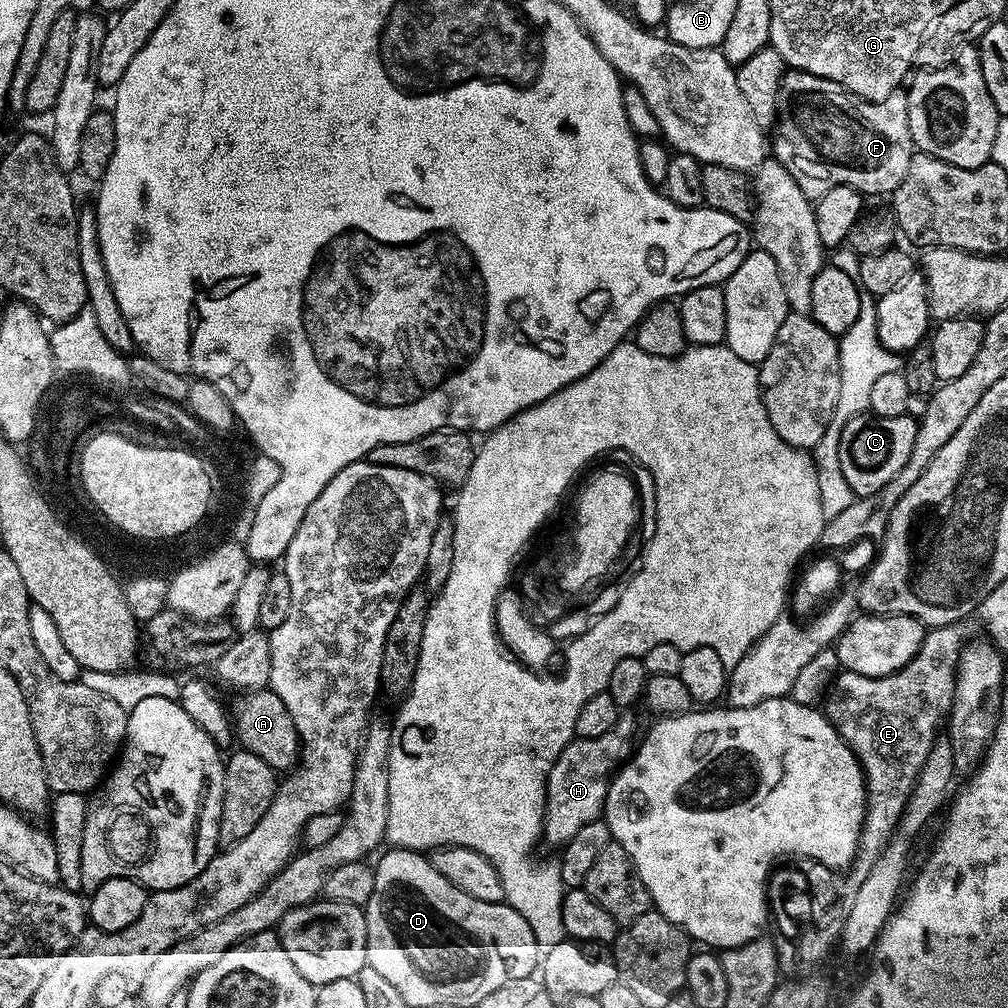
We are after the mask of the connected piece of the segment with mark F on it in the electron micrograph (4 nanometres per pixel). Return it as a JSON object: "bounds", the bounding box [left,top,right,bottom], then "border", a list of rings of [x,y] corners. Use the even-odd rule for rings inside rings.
{"bounds":[770,70,914,202],"border":[[[795,70],[785,71],[784,81],[780,83],[775,132],[776,137],[770,140],[771,155],[792,172],[798,186],[802,186],[802,194],[806,194],[813,202],[826,194],[826,190],[839,184],[854,186],[868,198],[887,197],[896,191],[902,178],[906,178],[906,170],[910,170],[910,158],[914,151],[907,91],[891,92],[885,100],[864,100],[858,94],[847,92],[838,82]]]}

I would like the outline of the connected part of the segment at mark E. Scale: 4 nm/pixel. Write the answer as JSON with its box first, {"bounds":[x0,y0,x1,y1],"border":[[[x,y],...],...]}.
{"bounds":[823,623,966,864],"border":[[[963,623],[947,624],[941,628],[929,627],[918,654],[914,654],[914,658],[910,658],[902,670],[889,676],[870,678],[866,674],[841,671],[823,701],[824,715],[858,758],[864,772],[864,785],[868,787],[868,808],[864,812],[864,825],[856,851],[859,863],[876,864],[883,854],[904,816],[904,807],[914,790],[922,766],[926,766],[926,758],[941,735],[948,713],[952,711],[952,699],[956,693],[956,667],[966,643],[964,627]]]}

